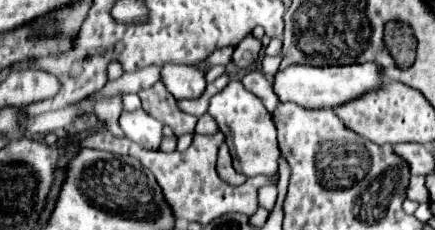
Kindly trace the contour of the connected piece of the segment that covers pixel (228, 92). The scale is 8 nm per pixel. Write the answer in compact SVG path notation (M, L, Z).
M230 79L228 87L220 91L210 101L208 113L218 121L220 131L226 135L226 145L230 147L230 155L234 159L234 169L246 177L256 175L274 175L278 171L278 141L276 141L276 125L272 115L266 111L262 101L244 89L238 79Z

